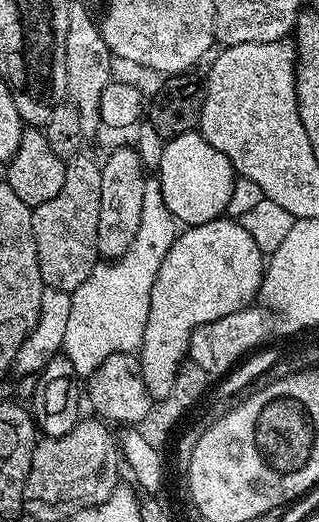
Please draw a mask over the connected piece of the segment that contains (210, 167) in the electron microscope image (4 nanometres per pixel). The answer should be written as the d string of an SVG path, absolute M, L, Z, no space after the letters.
M192 130L167 140L156 171L165 204L177 222L194 226L206 224L225 214L236 172L224 153L212 148L201 132Z

